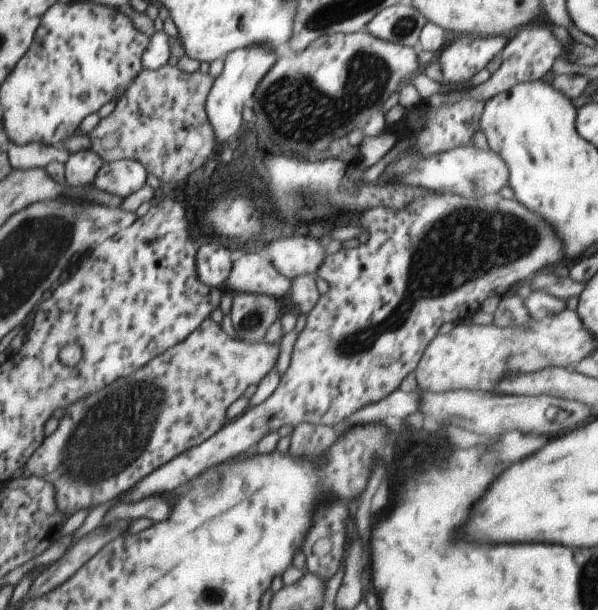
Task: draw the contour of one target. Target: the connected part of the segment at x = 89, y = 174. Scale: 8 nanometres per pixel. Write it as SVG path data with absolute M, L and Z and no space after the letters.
M79 150L65 163L65 179L68 187L94 184L105 161L94 150Z

